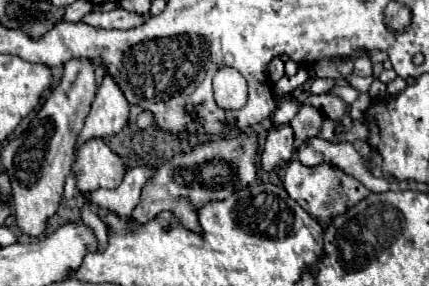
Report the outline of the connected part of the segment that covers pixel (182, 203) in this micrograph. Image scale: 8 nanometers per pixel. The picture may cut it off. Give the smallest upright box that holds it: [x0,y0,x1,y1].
[133,133,257,231]

